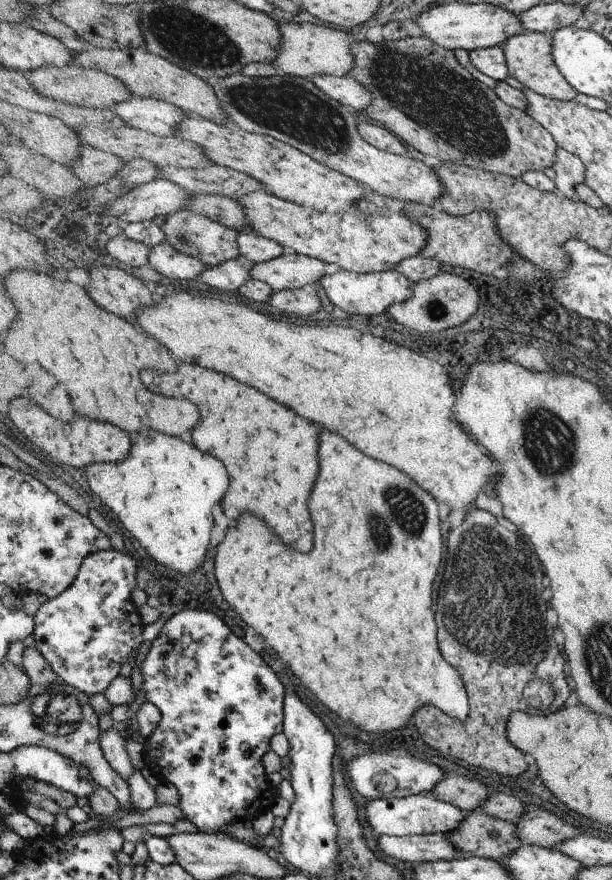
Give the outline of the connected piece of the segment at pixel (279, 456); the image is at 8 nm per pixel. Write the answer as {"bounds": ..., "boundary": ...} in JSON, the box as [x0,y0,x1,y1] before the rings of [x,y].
{"bounds":[144,362,318,552],"boundary":[[[182,362],[172,374],[154,370],[152,376],[148,374],[144,378],[152,391],[160,390],[160,394],[184,396],[196,402],[200,422],[192,430],[192,440],[200,450],[208,450],[208,454],[216,454],[224,462],[228,458],[232,486],[228,488],[228,498],[222,502],[226,516],[236,520],[242,512],[260,514],[260,518],[268,518],[276,526],[276,534],[288,546],[310,552],[312,522],[306,500],[318,476],[318,430],[314,424],[270,400],[266,394],[196,364]]]}

